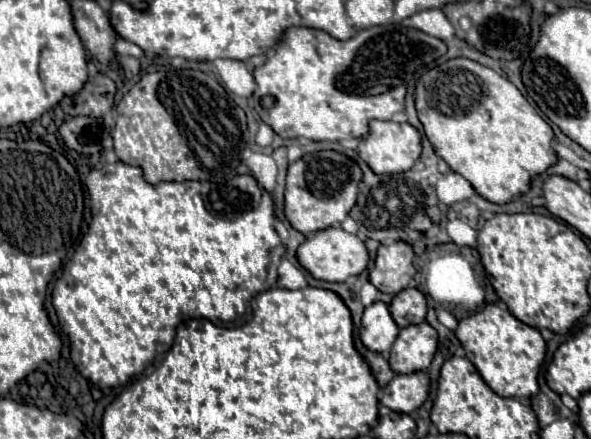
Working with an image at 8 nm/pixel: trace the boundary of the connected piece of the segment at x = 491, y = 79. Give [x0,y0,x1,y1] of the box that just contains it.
[416,58,558,204]

